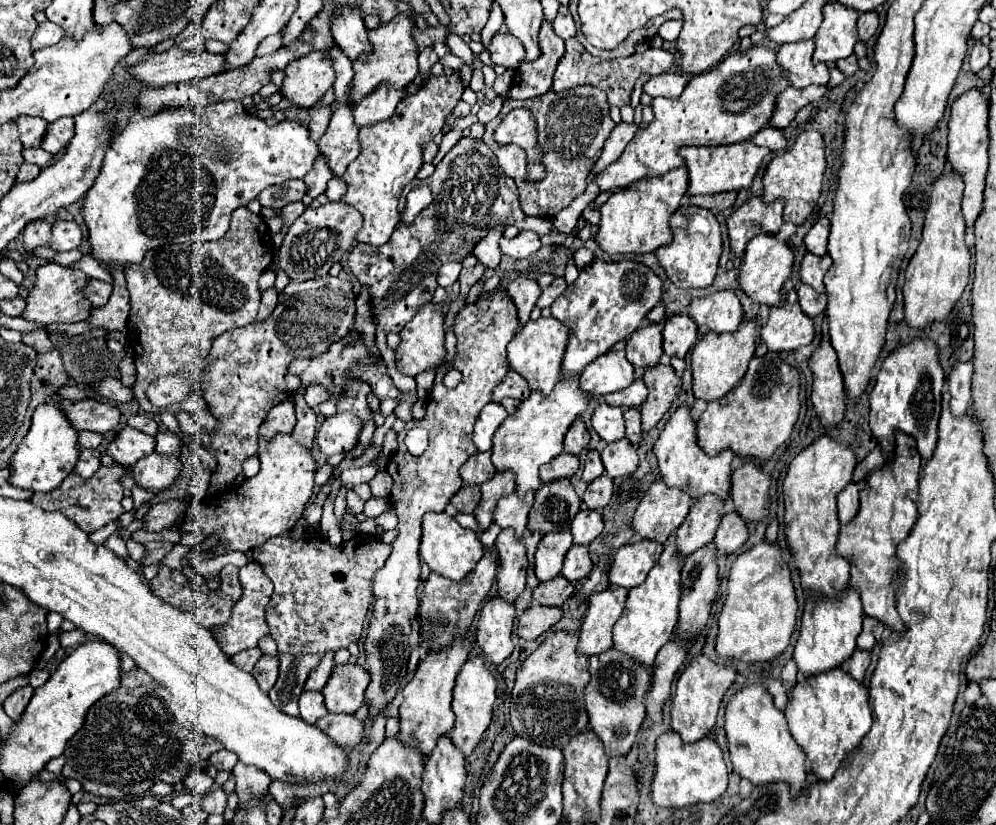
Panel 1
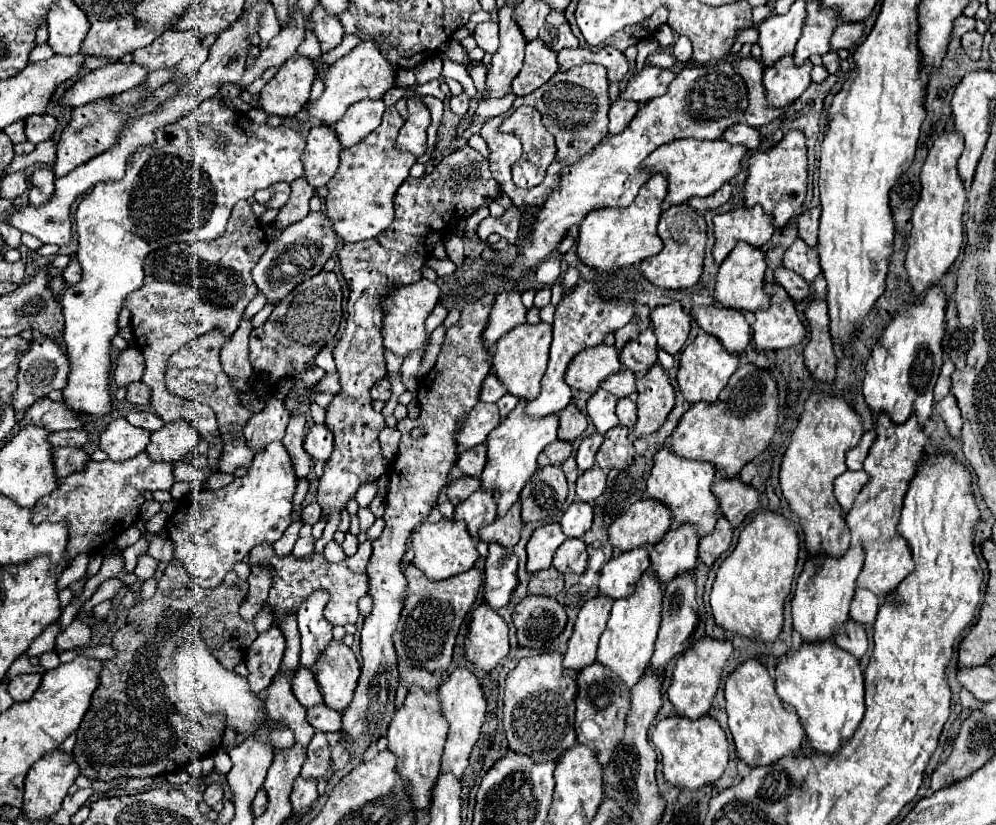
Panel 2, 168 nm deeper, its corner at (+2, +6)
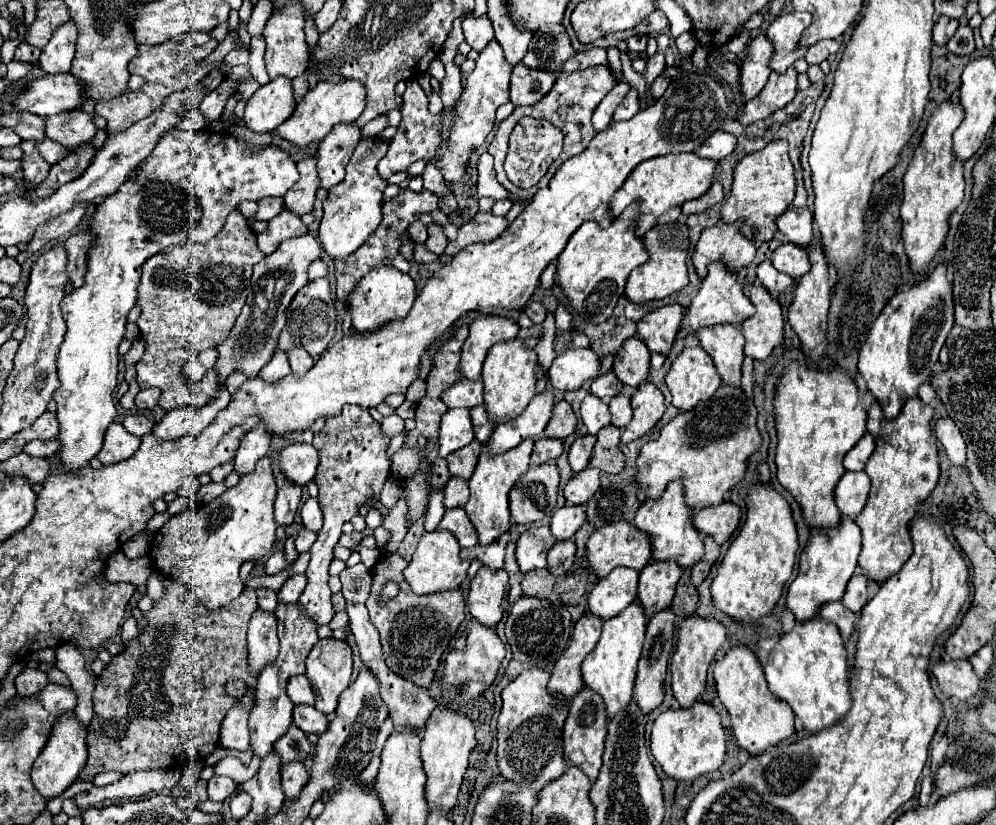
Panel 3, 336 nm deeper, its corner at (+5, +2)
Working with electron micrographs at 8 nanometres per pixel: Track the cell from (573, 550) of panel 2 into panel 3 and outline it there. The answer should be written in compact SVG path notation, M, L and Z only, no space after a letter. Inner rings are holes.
M571 538L557 542L547 552L547 570L553 576L565 576L573 566L573 560L575 560L575 542Z

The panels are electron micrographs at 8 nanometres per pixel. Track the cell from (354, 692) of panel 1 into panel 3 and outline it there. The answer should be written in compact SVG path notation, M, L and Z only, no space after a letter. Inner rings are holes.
M319 640L307 656L307 678L315 692L315 708L331 714L337 708L339 694L351 682L351 648L345 640Z

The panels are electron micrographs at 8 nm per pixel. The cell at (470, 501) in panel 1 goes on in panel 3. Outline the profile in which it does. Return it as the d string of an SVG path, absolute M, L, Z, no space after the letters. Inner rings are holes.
M451 476L445 486L445 508L463 508L469 500L467 480Z

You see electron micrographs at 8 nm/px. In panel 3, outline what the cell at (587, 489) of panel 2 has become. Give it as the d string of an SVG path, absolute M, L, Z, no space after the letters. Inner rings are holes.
M585 468L579 474L573 474L573 478L563 488L567 504L585 504L599 488L599 470L597 468Z

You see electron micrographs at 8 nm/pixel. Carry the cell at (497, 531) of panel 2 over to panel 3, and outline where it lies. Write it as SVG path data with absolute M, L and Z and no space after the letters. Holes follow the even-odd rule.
M505 532L503 536L499 536L499 540L495 540L489 546L475 546L471 550L461 550L461 558L465 560L479 560L483 566L487 566L489 570L499 570L503 568L503 554L505 554L505 544L509 540L509 534Z

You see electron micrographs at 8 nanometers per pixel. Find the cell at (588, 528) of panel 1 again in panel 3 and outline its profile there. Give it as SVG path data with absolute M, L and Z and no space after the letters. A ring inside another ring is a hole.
M563 506L551 518L551 532L557 540L571 538L585 522L585 508L583 506Z

